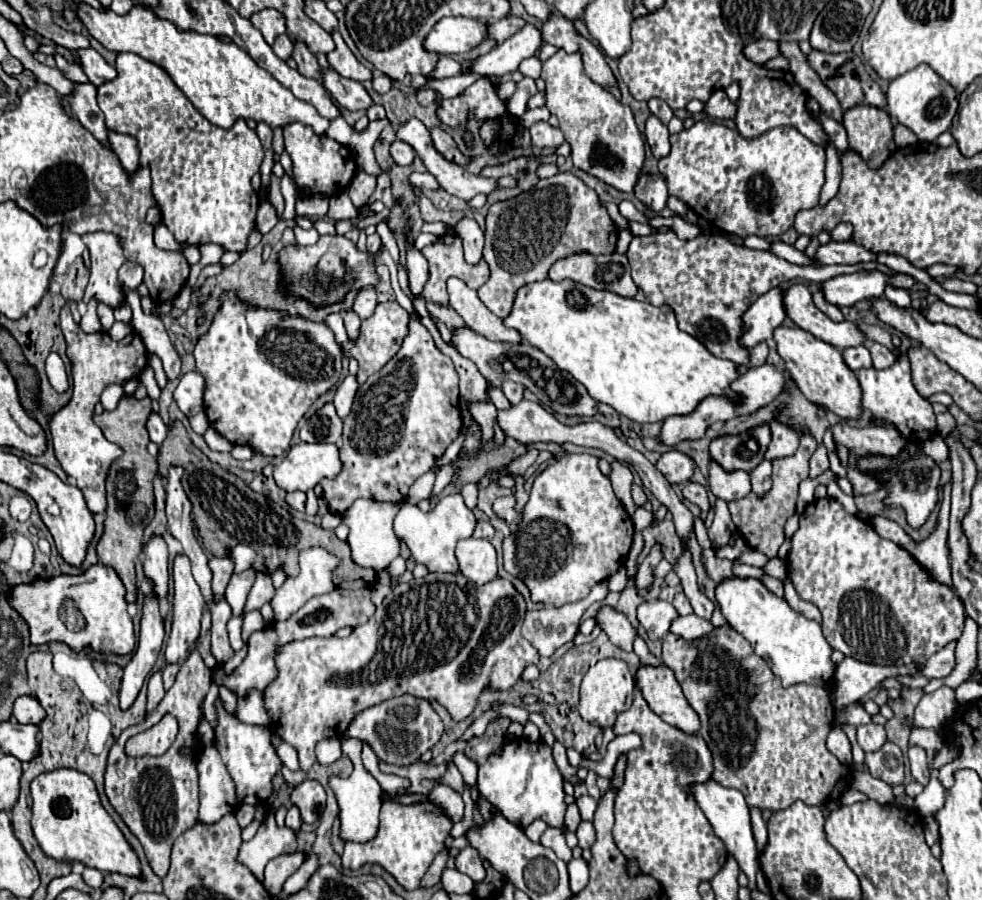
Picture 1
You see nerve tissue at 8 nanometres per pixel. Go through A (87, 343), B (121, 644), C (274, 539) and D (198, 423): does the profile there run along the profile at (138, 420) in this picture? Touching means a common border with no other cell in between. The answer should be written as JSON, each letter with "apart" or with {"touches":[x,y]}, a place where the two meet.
{"A":{"touches":[111,462]},"B":{"touches":[120,578]},"C":{"touches":[157,465]},"D":"apart"}

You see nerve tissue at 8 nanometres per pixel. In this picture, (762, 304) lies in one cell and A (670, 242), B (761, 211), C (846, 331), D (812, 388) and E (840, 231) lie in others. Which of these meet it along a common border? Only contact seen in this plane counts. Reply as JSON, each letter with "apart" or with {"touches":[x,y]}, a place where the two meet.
{"A":{"touches":[743,314]},"B":"apart","C":{"touches":[783,304]},"D":{"touches":[775,329]},"E":"apart"}

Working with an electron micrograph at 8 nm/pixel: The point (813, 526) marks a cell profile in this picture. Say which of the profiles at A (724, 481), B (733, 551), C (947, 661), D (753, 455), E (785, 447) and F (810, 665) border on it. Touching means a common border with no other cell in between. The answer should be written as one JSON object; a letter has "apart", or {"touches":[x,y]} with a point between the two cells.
{"A":"apart","B":"apart","C":{"touches":[938,651]},"D":"apart","E":"apart","F":{"touches":[825,637]}}

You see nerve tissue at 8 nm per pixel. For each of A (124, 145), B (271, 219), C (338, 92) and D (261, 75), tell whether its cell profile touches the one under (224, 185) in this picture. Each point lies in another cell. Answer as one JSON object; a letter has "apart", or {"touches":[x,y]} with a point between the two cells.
{"A":{"touches":[131,137]},"B":{"touches":[256,213]},"C":"apart","D":{"touches":[182,91]}}

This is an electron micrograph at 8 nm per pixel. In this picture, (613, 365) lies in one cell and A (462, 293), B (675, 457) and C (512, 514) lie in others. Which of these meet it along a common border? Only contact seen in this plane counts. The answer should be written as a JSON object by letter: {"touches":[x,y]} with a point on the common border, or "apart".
{"A":{"touches":[513,329]},"B":"apart","C":"apart"}

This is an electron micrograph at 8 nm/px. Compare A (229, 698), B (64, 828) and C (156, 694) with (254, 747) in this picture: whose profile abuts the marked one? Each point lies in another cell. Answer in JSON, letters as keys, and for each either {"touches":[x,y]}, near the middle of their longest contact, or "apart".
{"A":{"touches":[225,707]},"B":"apart","C":"apart"}

